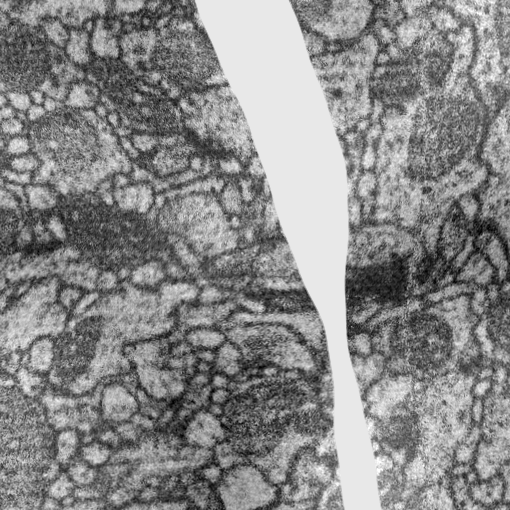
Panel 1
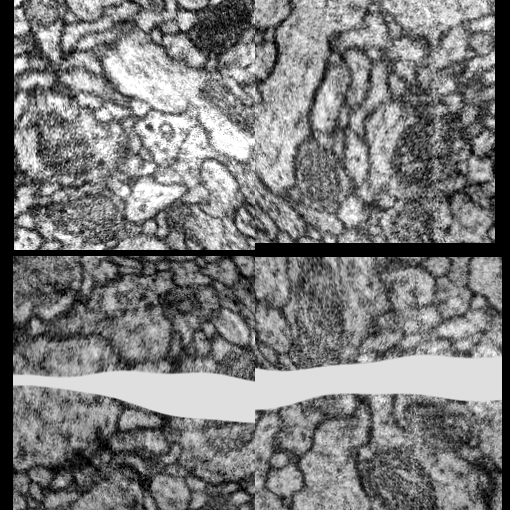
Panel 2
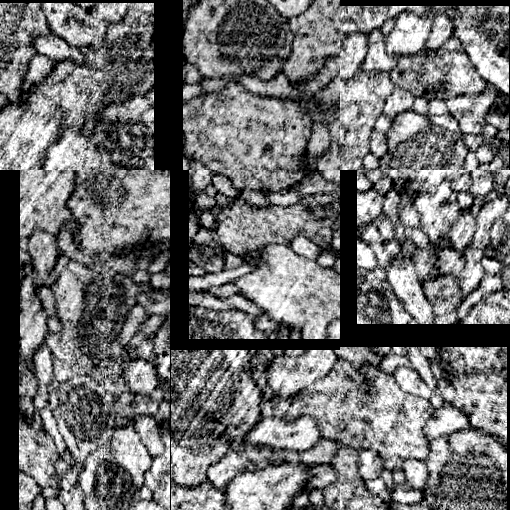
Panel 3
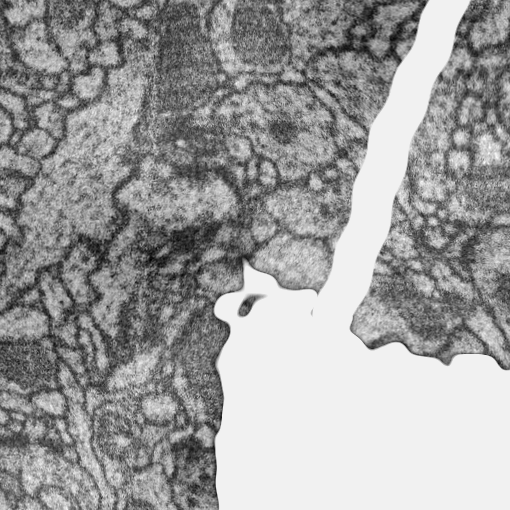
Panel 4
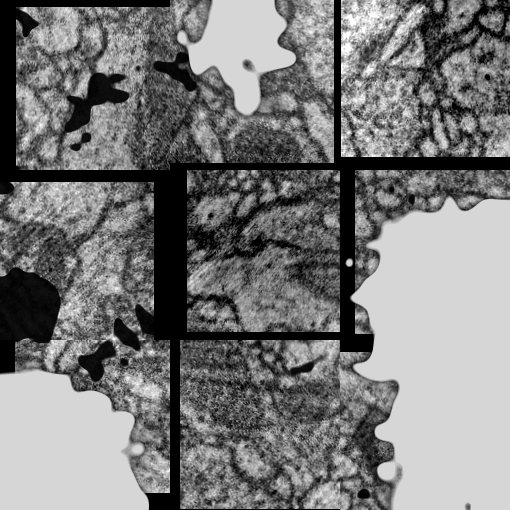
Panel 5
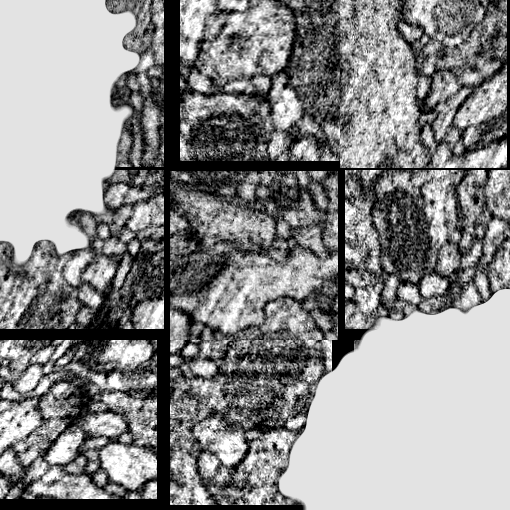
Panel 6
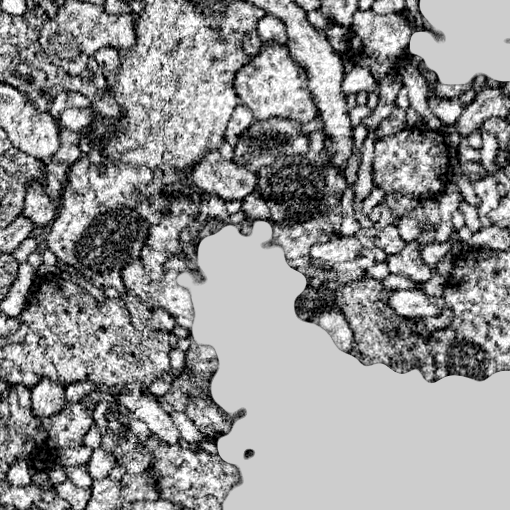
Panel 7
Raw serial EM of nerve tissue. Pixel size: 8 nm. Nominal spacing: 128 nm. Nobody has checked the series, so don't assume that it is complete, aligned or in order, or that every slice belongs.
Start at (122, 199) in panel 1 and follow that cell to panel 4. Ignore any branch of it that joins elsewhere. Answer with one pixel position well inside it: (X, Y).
(400, 240)

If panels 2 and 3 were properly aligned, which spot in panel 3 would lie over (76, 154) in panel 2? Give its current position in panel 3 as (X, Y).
(206, 374)

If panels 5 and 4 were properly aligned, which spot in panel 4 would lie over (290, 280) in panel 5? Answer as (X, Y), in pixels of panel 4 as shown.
(300, 264)

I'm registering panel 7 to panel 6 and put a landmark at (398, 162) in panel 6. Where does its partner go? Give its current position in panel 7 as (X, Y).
(104, 192)

